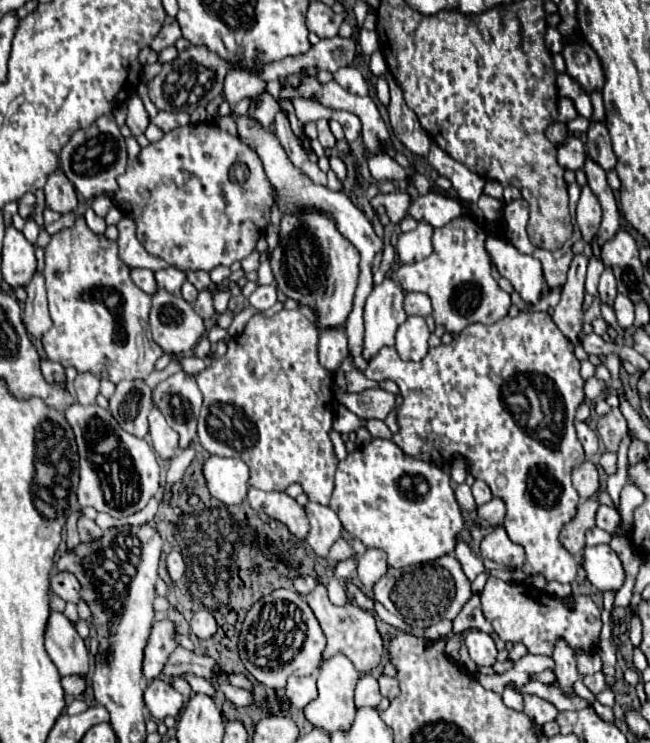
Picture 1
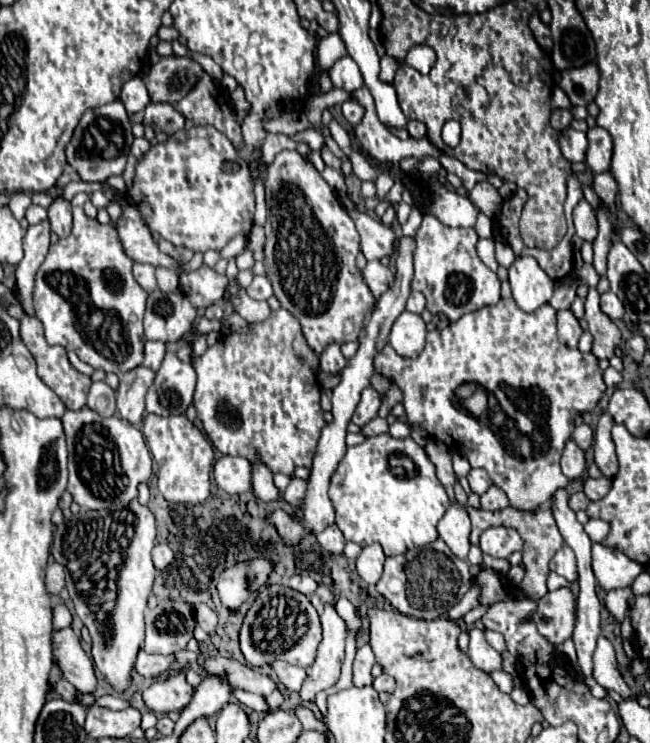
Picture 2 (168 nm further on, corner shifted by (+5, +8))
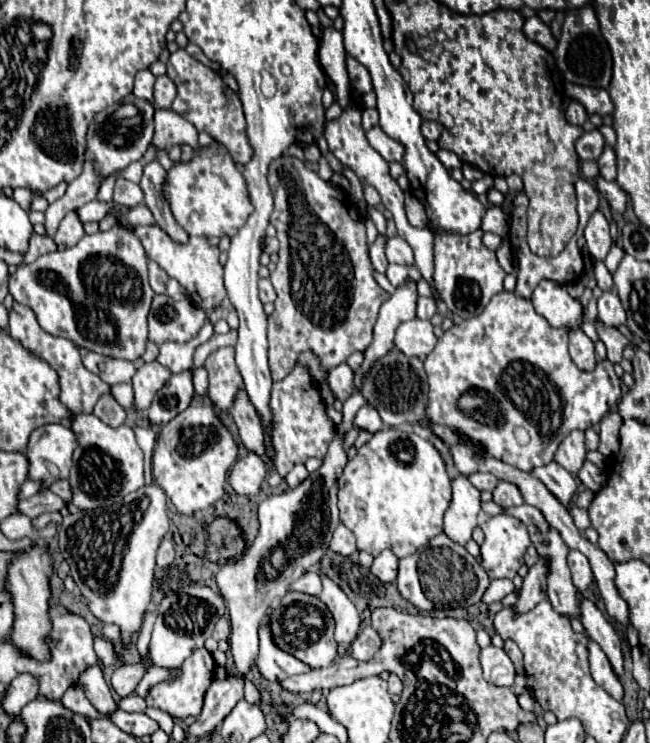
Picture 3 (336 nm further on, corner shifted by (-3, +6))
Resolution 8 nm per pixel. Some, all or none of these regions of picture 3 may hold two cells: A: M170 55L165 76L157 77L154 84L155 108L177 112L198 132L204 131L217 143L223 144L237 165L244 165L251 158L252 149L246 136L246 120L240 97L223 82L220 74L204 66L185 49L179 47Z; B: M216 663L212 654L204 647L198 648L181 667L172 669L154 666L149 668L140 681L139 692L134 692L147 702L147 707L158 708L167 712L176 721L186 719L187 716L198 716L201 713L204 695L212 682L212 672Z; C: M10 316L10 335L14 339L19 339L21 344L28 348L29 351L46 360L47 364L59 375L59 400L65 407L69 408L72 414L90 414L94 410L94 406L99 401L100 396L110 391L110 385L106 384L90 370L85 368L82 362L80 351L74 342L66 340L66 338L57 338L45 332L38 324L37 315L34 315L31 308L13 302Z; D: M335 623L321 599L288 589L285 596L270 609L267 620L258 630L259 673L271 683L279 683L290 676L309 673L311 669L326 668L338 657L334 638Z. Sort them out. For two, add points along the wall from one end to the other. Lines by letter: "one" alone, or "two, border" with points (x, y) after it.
A: two, border (166, 73), (176, 85), (176, 95), (172, 100), (171, 108)
B: two, border (180, 667), (181, 672), (178, 676), (172, 680), (157, 683), (145, 698)
C: one
D: two, border (267, 620), (272, 640), (281, 649), (312, 668)

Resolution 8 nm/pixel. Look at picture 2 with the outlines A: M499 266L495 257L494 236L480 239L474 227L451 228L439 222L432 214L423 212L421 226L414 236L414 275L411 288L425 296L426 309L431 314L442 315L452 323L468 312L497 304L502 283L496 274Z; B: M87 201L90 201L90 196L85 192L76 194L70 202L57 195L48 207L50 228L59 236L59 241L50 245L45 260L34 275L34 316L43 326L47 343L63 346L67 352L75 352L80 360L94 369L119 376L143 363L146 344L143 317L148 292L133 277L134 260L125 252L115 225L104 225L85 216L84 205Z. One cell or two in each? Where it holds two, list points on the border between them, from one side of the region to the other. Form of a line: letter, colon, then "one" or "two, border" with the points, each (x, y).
A: two, border (479, 238), (476, 247), (477, 255), (495, 273)
B: two, border (70, 202), (72, 217), (70, 232), (65, 237), (59, 239)

